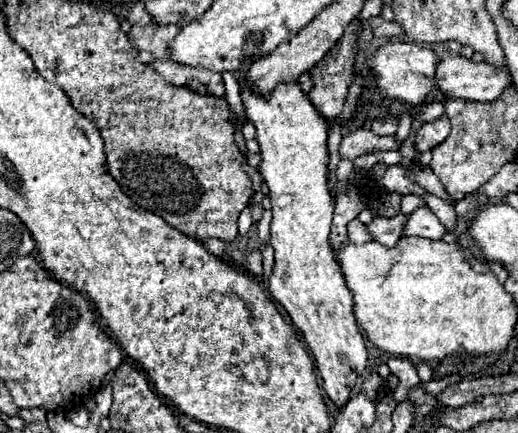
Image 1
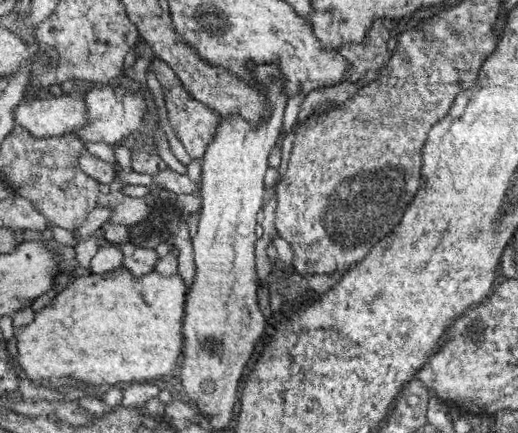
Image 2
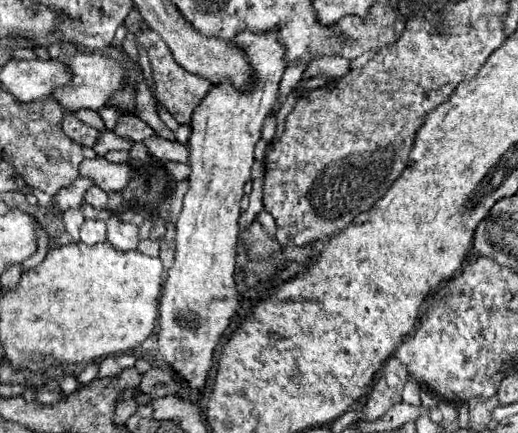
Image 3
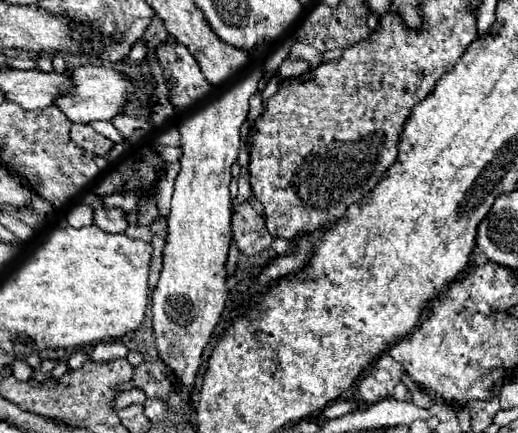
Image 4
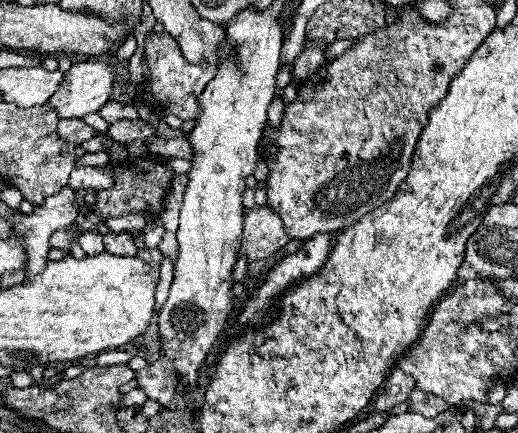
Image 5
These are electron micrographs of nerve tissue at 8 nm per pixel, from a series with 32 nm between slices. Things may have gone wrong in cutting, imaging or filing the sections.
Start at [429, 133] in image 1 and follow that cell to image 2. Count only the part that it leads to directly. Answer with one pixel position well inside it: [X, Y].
[101, 171]

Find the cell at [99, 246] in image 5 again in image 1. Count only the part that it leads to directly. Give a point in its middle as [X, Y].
[422, 223]

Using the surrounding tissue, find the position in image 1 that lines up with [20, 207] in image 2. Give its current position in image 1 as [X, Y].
[511, 173]

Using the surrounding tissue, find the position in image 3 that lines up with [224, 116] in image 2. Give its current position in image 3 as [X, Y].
[214, 86]

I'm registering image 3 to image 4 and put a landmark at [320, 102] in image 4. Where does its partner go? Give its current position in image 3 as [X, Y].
[341, 113]

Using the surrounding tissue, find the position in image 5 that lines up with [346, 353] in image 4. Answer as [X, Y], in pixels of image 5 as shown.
[360, 369]

